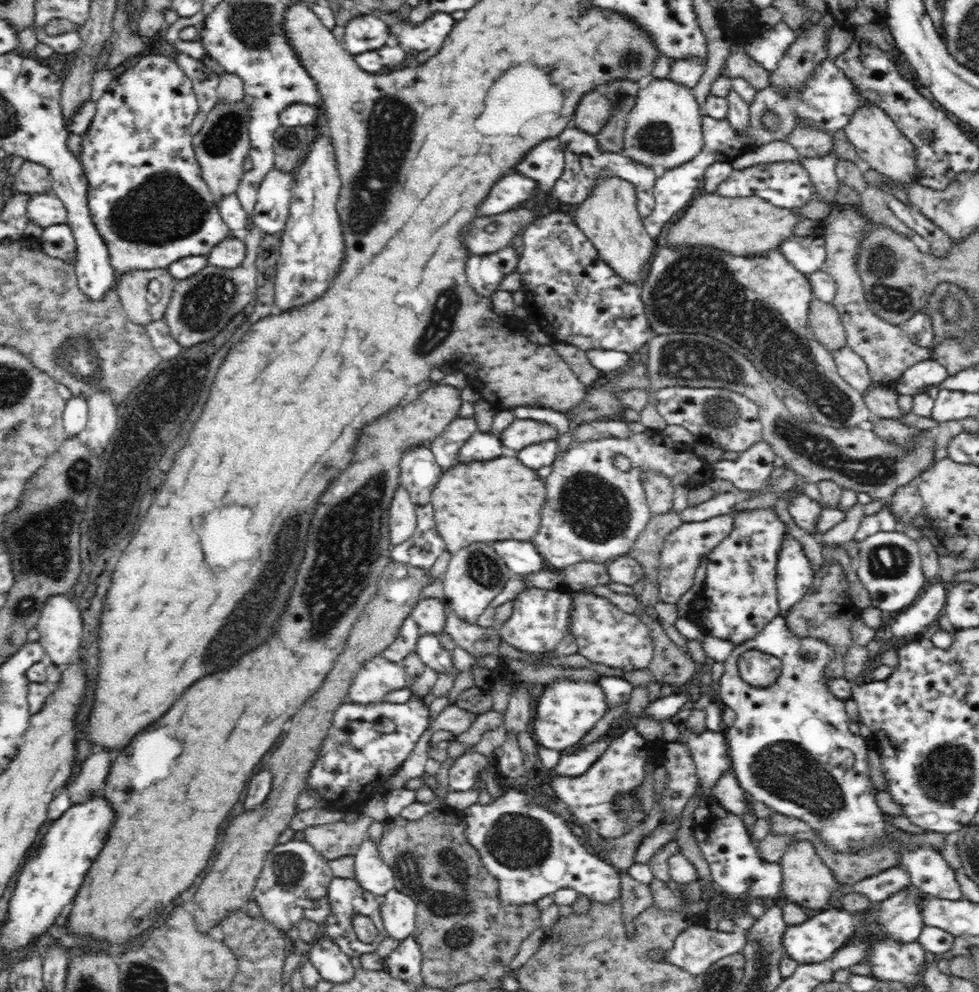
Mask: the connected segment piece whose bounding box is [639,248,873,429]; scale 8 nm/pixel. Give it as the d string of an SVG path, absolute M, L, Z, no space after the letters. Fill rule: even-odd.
M660 248L646 276L648 278L643 276L639 287L654 335L702 334L722 341L742 353L774 386L781 386L786 392L796 388L796 397L808 405L814 421L820 425L837 429L852 428L858 423L865 426L873 418L863 395L841 380L832 354L821 341L815 339L807 319L813 300L810 281L780 251L768 251L764 258L744 258L708 248L682 248L682 252L674 252L674 248Z

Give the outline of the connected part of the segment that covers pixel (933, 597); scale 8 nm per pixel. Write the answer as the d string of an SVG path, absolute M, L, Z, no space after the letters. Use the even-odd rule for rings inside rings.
M942 582L928 585L910 608L899 612L891 621L890 630L893 636L909 640L914 636L918 638L940 614L943 614L947 594L948 590Z

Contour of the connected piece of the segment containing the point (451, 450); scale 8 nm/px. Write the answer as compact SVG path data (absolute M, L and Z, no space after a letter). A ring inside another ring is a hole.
M458 416L454 419L440 436L429 443L437 463L444 469L448 469L450 464L456 462L455 458L458 457L465 440L476 431L478 427L474 416L468 418Z

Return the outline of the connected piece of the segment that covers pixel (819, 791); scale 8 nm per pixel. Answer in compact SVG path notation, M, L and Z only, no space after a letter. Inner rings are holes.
M780 614L774 617L766 626L754 637L754 640L748 640L736 646L735 650L730 654L730 657L722 664L724 666L724 674L718 681L720 683L720 696L719 700L722 706L732 709L736 714L734 726L726 728L724 732L725 739L728 747L728 754L732 762L732 771L734 777L738 780L738 785L750 796L752 800L763 802L766 806L772 808L776 813L789 816L794 819L806 821L812 827L812 830L818 836L818 839L828 845L828 850L838 851L838 853L855 853L861 851L866 845L870 848L876 848L884 842L892 842L898 850L898 868L906 869L912 886L920 889L924 894L931 895L938 899L946 900L962 900L962 891L960 885L956 881L955 872L946 863L940 850L932 848L932 846L906 846L906 828L898 828L898 824L894 824L894 820L890 820L890 816L882 811L882 804L878 804L878 788L874 787L874 780L870 780L870 742L866 736L859 735L858 732L850 731L851 717L848 716L845 710L845 700L834 697L830 693L828 668L829 664L834 662L834 646L830 646L829 642L824 642L820 637L814 636L795 636L793 632L789 631L788 624L786 624L785 617ZM838 750L850 750L850 758L848 762L842 764L830 764L828 760L832 758L834 752Z

